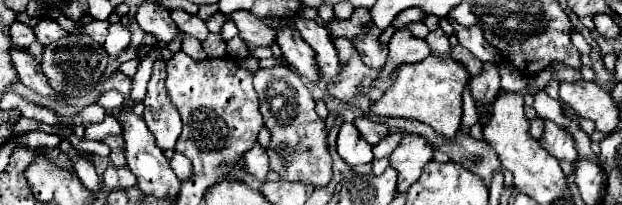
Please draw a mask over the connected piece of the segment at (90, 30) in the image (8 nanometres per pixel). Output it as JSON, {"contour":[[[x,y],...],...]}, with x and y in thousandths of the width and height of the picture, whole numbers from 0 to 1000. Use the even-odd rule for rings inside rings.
{"contour":[[[148,98],[129,137],[122,137],[122,166],[141,166],[145,185],[151,185],[158,215],[167,205],[170,166],[174,166],[174,107],[158,107],[158,98]]]}

